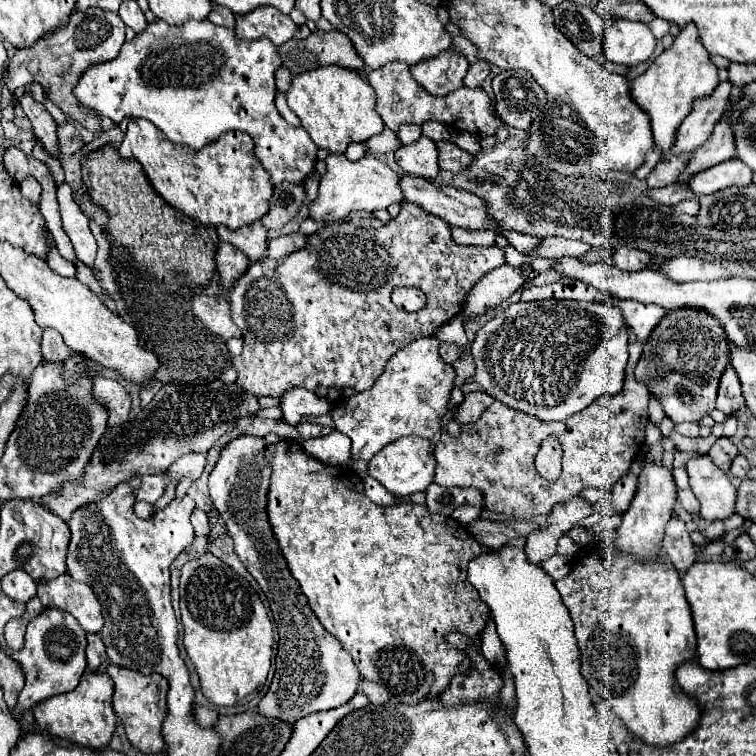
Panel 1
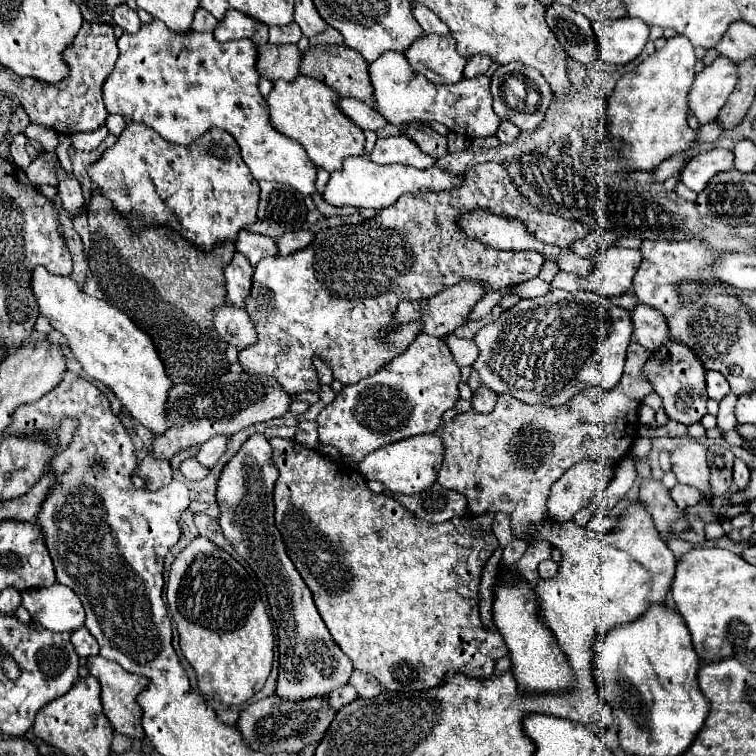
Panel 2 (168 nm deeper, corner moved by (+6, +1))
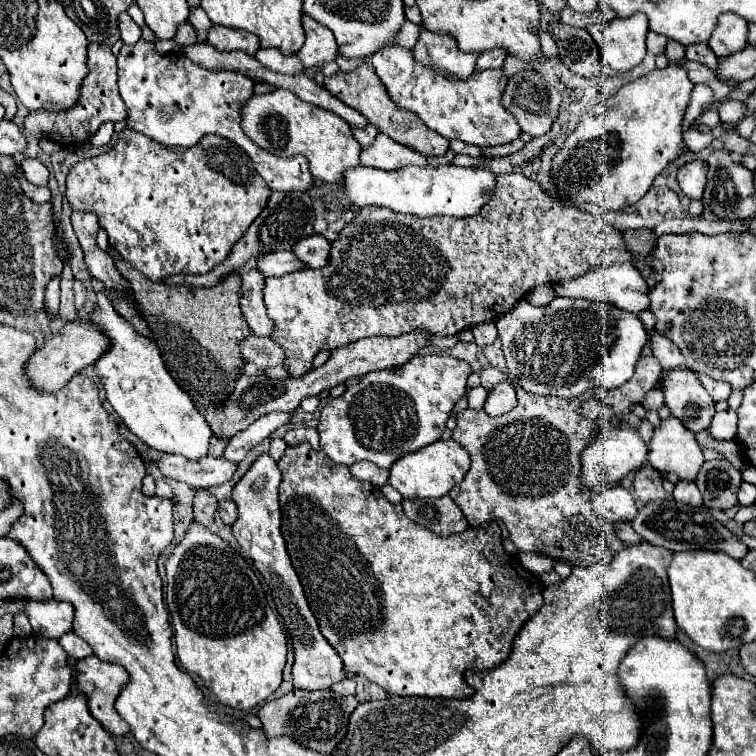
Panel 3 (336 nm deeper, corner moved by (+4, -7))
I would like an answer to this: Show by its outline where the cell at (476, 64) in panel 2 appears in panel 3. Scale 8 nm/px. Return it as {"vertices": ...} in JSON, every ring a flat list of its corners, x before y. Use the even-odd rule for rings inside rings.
{"vertices":[[489,49,485,53,479,55,477,59,477,71,485,71,485,69,501,69,503,67,503,61,507,57,507,51,505,49]]}

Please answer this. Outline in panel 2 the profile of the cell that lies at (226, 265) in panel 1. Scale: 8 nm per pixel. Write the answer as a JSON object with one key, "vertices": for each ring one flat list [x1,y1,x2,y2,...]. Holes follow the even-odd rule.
{"vertices":[[235,253,231,263,225,267,223,275,225,275,225,287,227,287,227,301,239,307,245,301,245,295,249,295,253,267,241,253]]}

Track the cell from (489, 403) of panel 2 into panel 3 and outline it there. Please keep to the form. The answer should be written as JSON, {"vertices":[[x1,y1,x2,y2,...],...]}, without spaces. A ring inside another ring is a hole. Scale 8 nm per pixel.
{"vertices":[[499,383,489,391,487,403,483,407,483,411,487,411,487,415,497,417,503,415,507,411,511,411,517,405,517,395,515,395,515,387,511,383]]}

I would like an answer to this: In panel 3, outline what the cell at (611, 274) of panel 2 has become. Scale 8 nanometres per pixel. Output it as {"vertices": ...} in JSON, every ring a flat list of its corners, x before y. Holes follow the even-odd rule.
{"vertices":[[615,263,605,269,599,267,595,271,587,271,583,279,569,279,567,283,559,283,559,287,553,287,553,291,557,295,567,295,573,299,591,299,597,303,609,303,631,313,641,313,649,307,649,285,639,275,639,271,631,267,631,263]]}

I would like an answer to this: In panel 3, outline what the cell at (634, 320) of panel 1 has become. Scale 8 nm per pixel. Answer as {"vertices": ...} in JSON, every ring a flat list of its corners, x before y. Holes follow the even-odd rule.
{"vertices":[[653,331,651,347,653,347,653,357,661,363,661,367,663,367,665,373,671,371,671,369,685,367,685,359,679,353,679,349,669,339,663,339,657,331]]}

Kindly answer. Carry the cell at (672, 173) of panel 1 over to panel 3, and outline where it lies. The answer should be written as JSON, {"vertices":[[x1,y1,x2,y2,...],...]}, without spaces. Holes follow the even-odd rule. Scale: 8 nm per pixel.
{"vertices":[[733,99,721,101,717,105,717,113,719,113,723,123,739,123,745,117,745,103,743,101,733,101]]}

